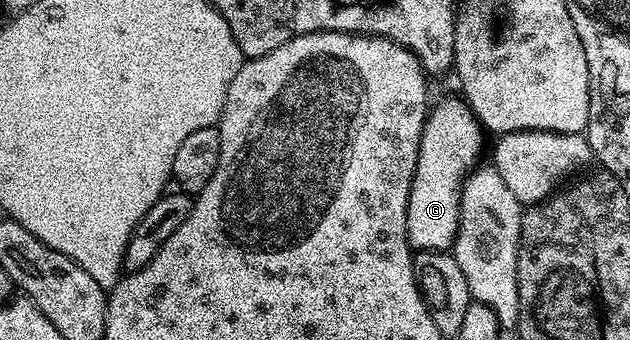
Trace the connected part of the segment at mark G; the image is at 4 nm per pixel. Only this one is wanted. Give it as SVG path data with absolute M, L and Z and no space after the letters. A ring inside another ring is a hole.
M463 99L444 100L433 107L424 121L416 173L412 179L412 189L408 199L408 242L413 249L421 252L447 252L456 243L456 231L460 225L460 190L465 179L481 163L480 151L484 148L485 129L481 128L479 120Z

